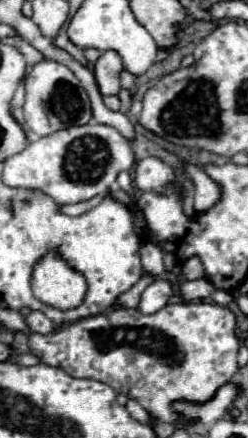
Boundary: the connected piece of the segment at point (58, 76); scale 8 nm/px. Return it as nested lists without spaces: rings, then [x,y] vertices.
[[[44,59],[34,65],[26,77],[26,103],[24,103],[24,127],[36,135],[50,135],[64,127],[86,125],[92,119],[92,107],[86,89],[78,77],[62,63]]]

